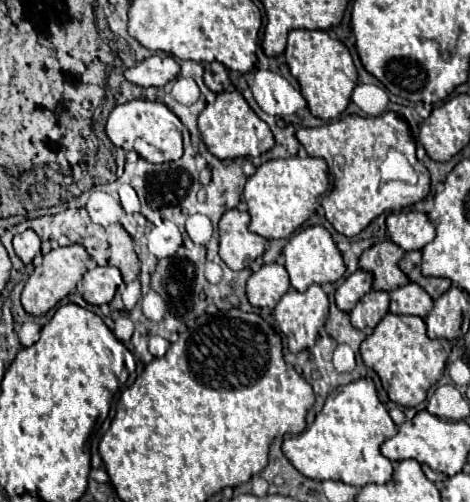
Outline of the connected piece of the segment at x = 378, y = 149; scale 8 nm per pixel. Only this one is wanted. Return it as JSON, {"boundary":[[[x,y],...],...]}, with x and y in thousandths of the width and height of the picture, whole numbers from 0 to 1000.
{"boundary":[[[826,221],[804,233],[766,233],[766,229],[736,229],[711,245],[685,249],[685,253],[655,253],[634,257],[630,277],[643,285],[651,305],[660,313],[685,313],[706,329],[706,317],[715,309],[732,313],[728,345],[711,353],[711,369],[698,392],[689,392],[685,412],[694,420],[694,436],[711,448],[711,456],[736,472],[762,468],[770,456],[779,456],[813,420],[804,420],[804,325],[813,325],[813,309],[838,289],[847,301],[864,309],[872,329],[881,333],[889,349],[889,373],[906,380],[915,373],[915,345],[911,337],[885,317],[885,281],[877,285],[877,265],[847,225]]]}

